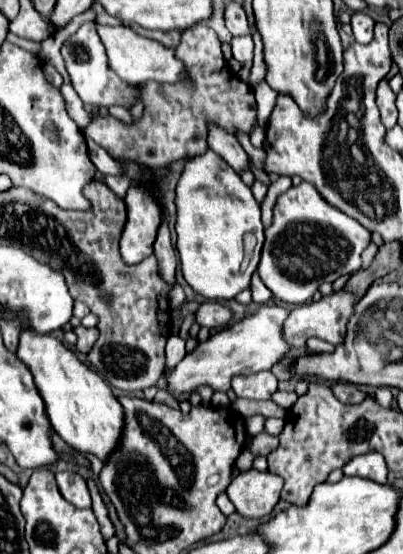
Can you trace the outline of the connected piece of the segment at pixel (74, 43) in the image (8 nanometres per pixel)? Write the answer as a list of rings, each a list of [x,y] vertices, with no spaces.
[[[85,22],[81,24],[81,28],[71,34],[63,48],[61,54],[65,58],[65,66],[67,72],[71,76],[73,88],[77,90],[77,94],[81,96],[81,100],[85,104],[93,104],[93,106],[113,106],[113,104],[123,104],[129,106],[135,98],[137,98],[137,90],[135,86],[125,84],[119,76],[115,76],[115,72],[107,66],[107,56],[105,56],[105,48],[99,40],[99,34],[95,34],[95,22]]]

